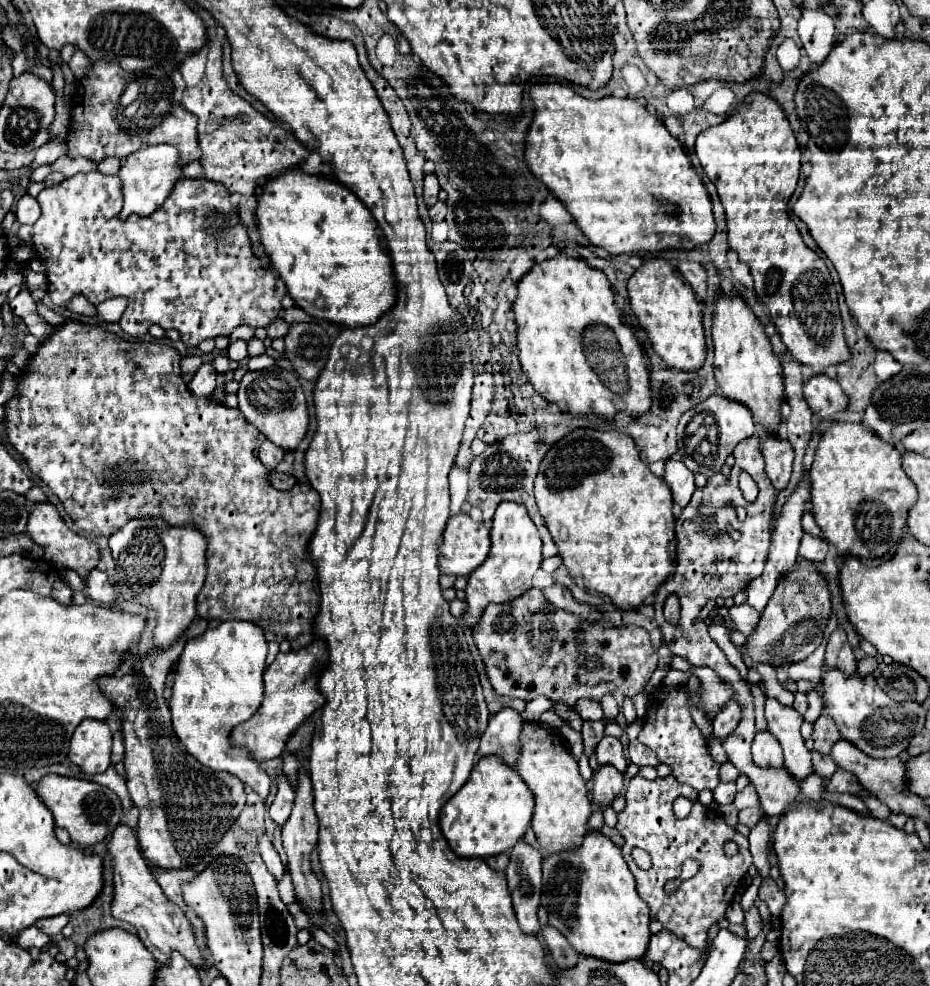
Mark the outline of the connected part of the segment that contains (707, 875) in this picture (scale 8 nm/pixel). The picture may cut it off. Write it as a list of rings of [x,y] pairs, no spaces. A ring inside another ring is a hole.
[[[639,775],[625,781],[625,809],[617,813],[615,829],[623,835],[625,843],[621,853],[637,879],[639,897],[649,903],[651,921],[659,921],[663,929],[675,933],[677,939],[687,941],[689,947],[703,951],[707,947],[707,931],[713,923],[725,919],[725,911],[733,901],[737,883],[747,875],[751,863],[751,853],[747,847],[747,837],[729,827],[725,819],[713,809],[701,805],[699,793],[693,787],[681,785],[669,777],[657,777],[653,781],[643,779]],[[677,797],[689,797],[693,809],[687,819],[677,819],[673,815],[673,801]],[[735,841],[739,845],[739,853],[735,857],[723,855],[723,843]],[[641,847],[651,855],[651,869],[643,871],[631,857],[631,849]],[[685,859],[697,859],[701,863],[699,873],[691,879],[681,881],[677,893],[673,897],[665,897],[665,883],[671,879],[679,879]]]

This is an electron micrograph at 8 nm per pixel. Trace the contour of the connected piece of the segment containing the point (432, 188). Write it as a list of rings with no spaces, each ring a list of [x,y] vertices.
[[[431,173],[431,175],[425,175],[425,187],[423,187],[423,199],[425,199],[425,205],[431,207],[435,201],[437,201],[437,193],[439,193],[439,181],[437,177]]]

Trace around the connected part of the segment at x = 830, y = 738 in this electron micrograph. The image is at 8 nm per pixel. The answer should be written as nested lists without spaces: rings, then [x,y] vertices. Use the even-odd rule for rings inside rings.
[[[821,715],[815,723],[813,723],[813,749],[823,753],[823,755],[829,755],[831,751],[831,745],[841,739],[839,731],[835,729],[833,721],[827,717],[827,715]]]

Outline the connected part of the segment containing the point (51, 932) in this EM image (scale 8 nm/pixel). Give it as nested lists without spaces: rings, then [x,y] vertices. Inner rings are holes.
[[[65,913],[55,915],[55,917],[47,917],[47,919],[39,919],[39,923],[35,923],[37,929],[41,929],[45,935],[55,937],[63,931],[63,927],[69,923],[69,917]]]

